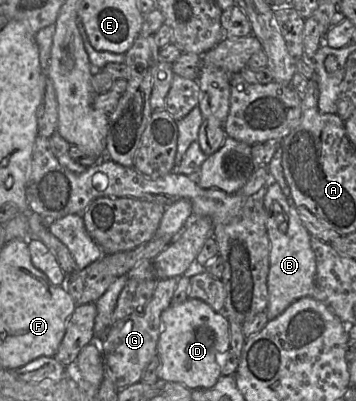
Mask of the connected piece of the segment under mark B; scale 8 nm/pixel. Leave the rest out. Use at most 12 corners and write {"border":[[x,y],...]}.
{"border":[[276,181],[263,203],[270,321],[311,297],[311,234]]}

